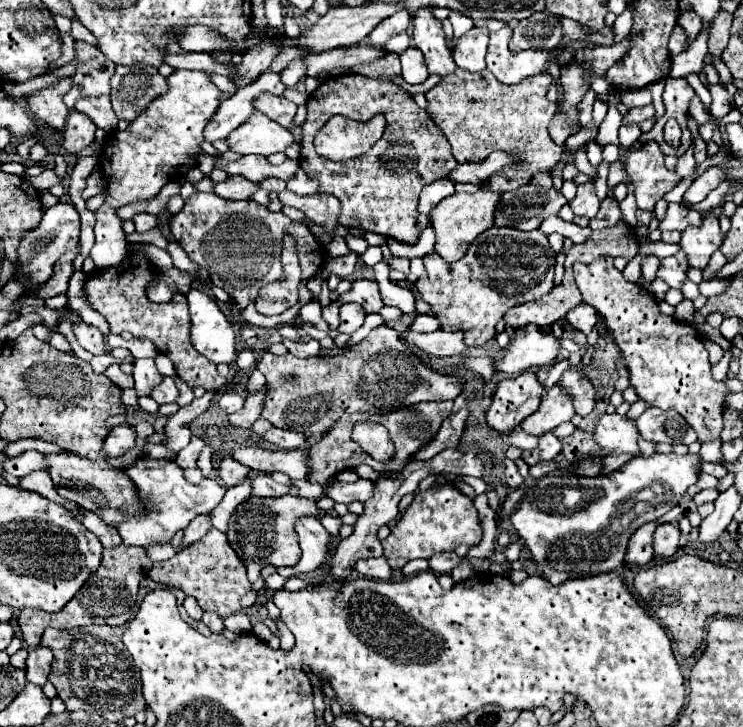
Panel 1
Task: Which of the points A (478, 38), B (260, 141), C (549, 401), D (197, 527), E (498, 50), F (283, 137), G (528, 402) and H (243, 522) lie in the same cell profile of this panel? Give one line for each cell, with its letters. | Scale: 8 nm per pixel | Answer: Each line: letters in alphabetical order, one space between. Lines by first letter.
A
B F
C
D
E
G
H

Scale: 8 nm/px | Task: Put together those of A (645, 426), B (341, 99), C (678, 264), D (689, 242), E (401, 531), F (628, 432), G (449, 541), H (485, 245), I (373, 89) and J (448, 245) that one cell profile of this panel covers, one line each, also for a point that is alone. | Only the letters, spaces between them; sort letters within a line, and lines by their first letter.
A
B I
C
D
E G
F
H
J

